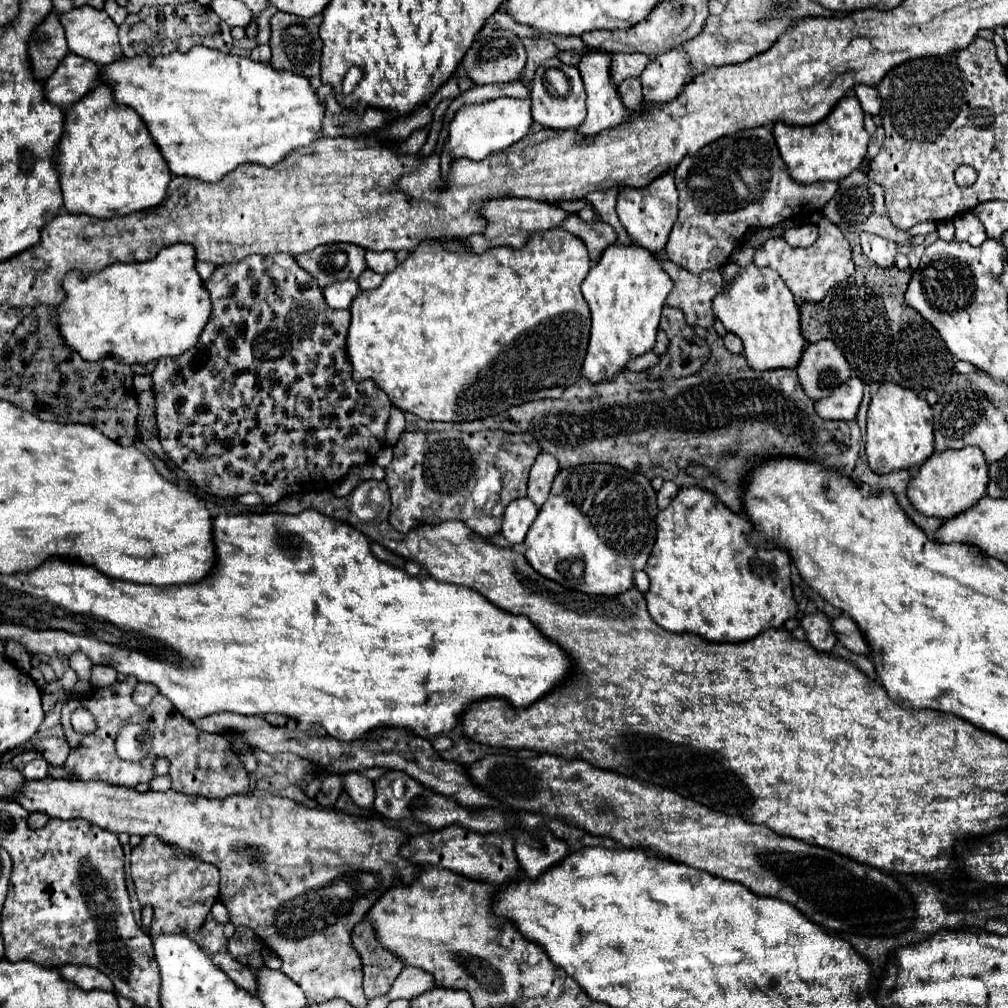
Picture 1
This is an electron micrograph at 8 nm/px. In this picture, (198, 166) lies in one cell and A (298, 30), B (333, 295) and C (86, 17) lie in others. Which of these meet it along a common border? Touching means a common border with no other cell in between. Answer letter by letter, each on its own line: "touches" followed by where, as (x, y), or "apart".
A: touches (289, 70)
B: apart
C: touches (110, 62)

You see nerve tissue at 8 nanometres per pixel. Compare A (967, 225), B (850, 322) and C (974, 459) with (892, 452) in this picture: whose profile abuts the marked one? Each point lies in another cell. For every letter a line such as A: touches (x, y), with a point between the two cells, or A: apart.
A: apart
B: touches (904, 387)
C: touches (925, 461)

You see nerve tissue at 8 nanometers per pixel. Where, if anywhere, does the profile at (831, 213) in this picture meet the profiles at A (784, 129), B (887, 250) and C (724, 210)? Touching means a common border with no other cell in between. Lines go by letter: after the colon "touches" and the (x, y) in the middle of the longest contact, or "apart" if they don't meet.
A: touches (848, 174)
B: touches (880, 236)
C: touches (831, 197)

